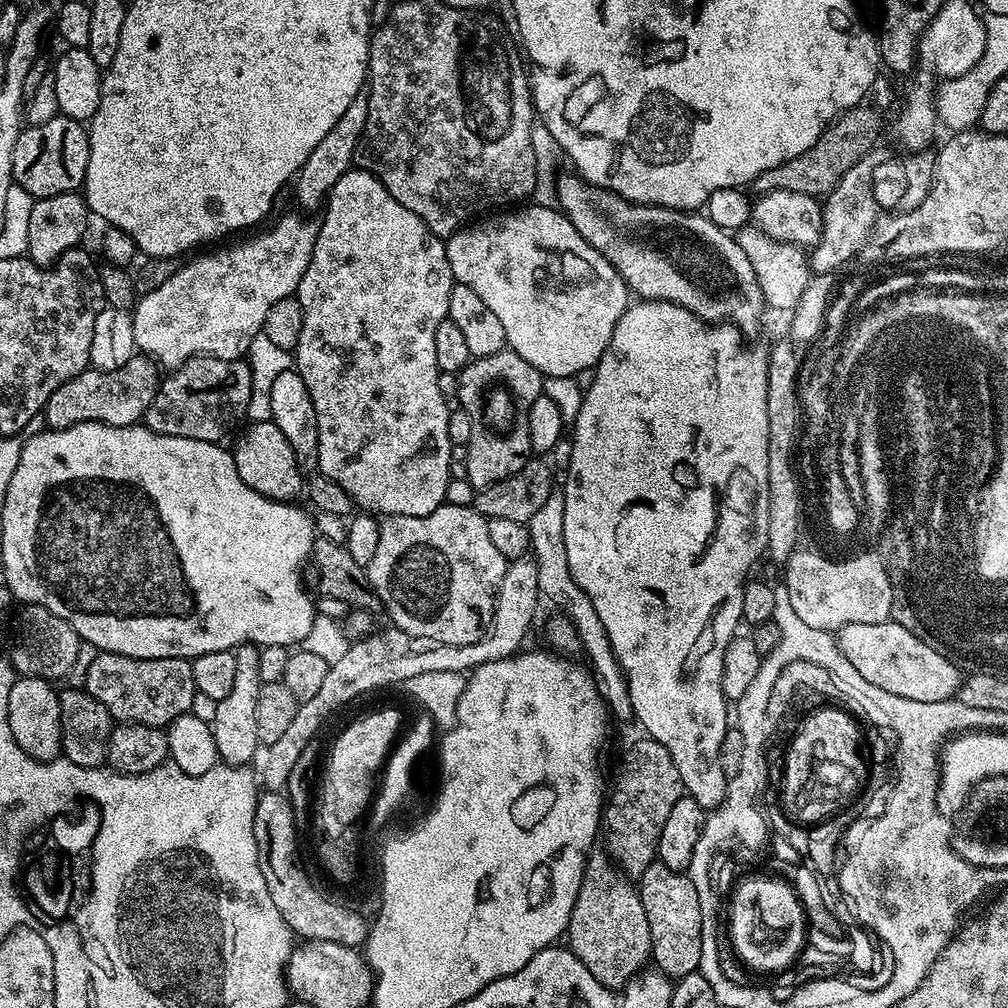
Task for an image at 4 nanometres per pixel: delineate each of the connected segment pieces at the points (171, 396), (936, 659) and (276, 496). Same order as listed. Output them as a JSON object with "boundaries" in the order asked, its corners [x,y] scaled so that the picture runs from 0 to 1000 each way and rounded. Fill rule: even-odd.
{"boundaries":[[[[193,353],[160,376],[153,399],[149,399],[141,420],[150,429],[173,435],[217,438],[238,416],[245,414],[248,393],[249,363],[245,356]]],[[[882,613],[870,619],[844,619],[832,624],[828,632],[835,649],[867,681],[883,685],[891,692],[907,692],[907,696],[935,696],[945,693],[951,688],[954,668],[926,642]]],[[[272,418],[250,419],[246,423],[232,442],[230,464],[233,473],[241,483],[269,496],[279,496],[282,499],[293,497],[296,494],[294,492],[302,486],[302,469],[294,458],[286,435]]]]}

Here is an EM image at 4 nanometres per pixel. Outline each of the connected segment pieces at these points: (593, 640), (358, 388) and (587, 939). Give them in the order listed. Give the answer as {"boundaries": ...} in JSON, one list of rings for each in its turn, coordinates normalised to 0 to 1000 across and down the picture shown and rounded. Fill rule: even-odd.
{"boundaries":[[[[556,490],[546,491],[541,501],[530,510],[530,514],[524,516],[524,534],[526,537],[526,548],[532,557],[534,565],[534,577],[537,588],[544,591],[553,599],[555,606],[563,611],[563,616],[571,623],[575,630],[575,643],[583,650],[582,658],[589,668],[591,683],[595,691],[606,709],[615,714],[628,713],[627,701],[625,700],[625,688],[623,679],[619,676],[619,668],[615,666],[613,655],[609,653],[605,633],[601,633],[601,625],[597,621],[596,614],[589,607],[589,601],[585,593],[569,577],[565,569],[565,562],[562,558],[562,542],[560,541],[560,493]],[[587,658],[587,659],[586,659]]],[[[348,166],[339,173],[325,190],[320,203],[321,219],[316,219],[312,240],[312,252],[308,252],[308,264],[304,264],[304,272],[300,272],[300,280],[296,280],[293,296],[300,304],[300,331],[292,346],[292,369],[303,380],[308,395],[311,396],[312,411],[314,412],[315,442],[314,458],[316,471],[327,474],[347,490],[350,501],[358,509],[372,510],[377,514],[387,512],[422,512],[436,504],[442,496],[442,482],[446,475],[444,463],[448,460],[448,433],[444,430],[445,398],[435,387],[437,364],[431,351],[431,331],[435,323],[444,316],[446,304],[446,288],[450,281],[444,248],[441,239],[432,234],[411,212],[411,208],[403,208],[383,185],[371,173],[361,167]]],[[[594,843],[588,844],[584,848],[583,858],[579,860],[577,879],[569,895],[569,903],[565,907],[562,937],[575,951],[577,958],[581,958],[581,962],[585,962],[585,966],[589,966],[593,974],[597,974],[597,978],[615,982],[619,977],[631,971],[631,967],[644,955],[647,946],[645,915],[641,915],[641,903],[635,894],[632,878],[610,860],[598,844],[595,845]]]]}

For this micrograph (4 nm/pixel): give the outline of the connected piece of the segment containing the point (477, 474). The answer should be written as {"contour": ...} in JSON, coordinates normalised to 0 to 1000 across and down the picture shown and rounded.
{"contour":[[[507,347],[469,356],[456,368],[454,374],[454,400],[456,399],[457,403],[460,404],[461,411],[467,413],[464,417],[464,453],[460,456],[460,464],[464,467],[462,475],[469,485],[475,486],[486,482],[490,478],[498,478],[498,474],[506,474],[506,470],[514,470],[514,466],[518,466],[518,462],[522,462],[522,458],[529,451],[529,446],[526,442],[526,403],[530,403],[530,395],[534,395],[539,390],[541,374],[537,373],[536,368],[530,363],[526,363],[526,359],[522,359],[522,355],[518,355],[513,349]]]}

